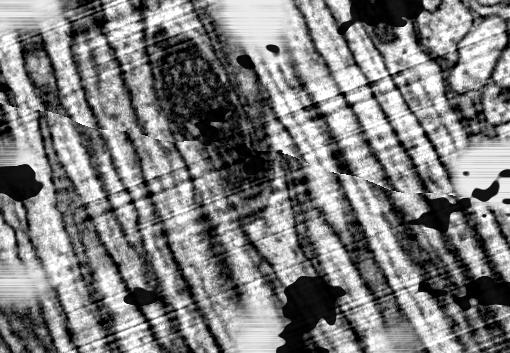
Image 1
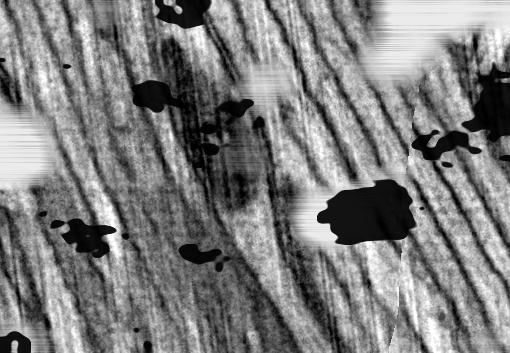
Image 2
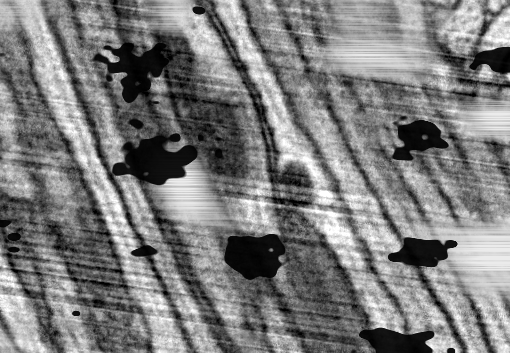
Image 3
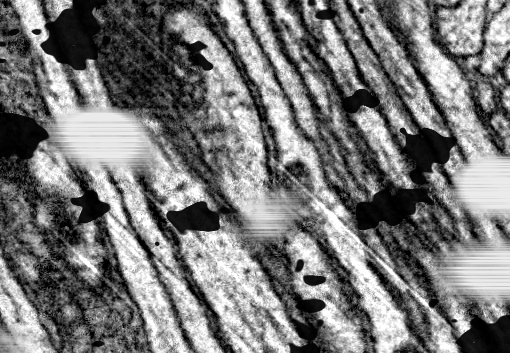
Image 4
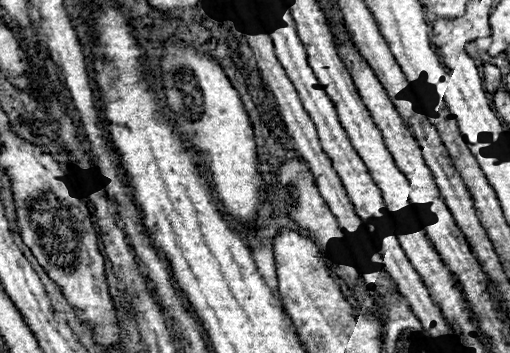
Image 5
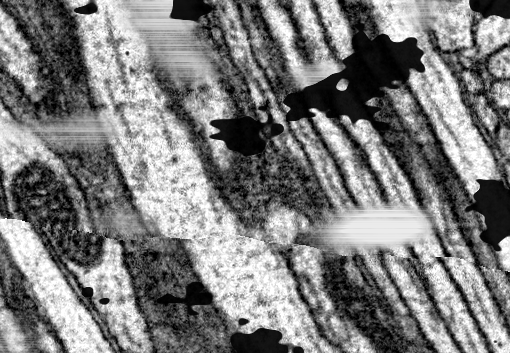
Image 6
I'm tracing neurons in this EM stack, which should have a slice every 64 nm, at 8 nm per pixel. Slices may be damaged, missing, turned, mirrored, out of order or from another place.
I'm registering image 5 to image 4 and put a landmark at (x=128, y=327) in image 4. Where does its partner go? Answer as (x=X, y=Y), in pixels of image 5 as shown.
(x=123, y=341)

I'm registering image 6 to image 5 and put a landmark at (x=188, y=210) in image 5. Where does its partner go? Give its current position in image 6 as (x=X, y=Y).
(x=180, y=194)

